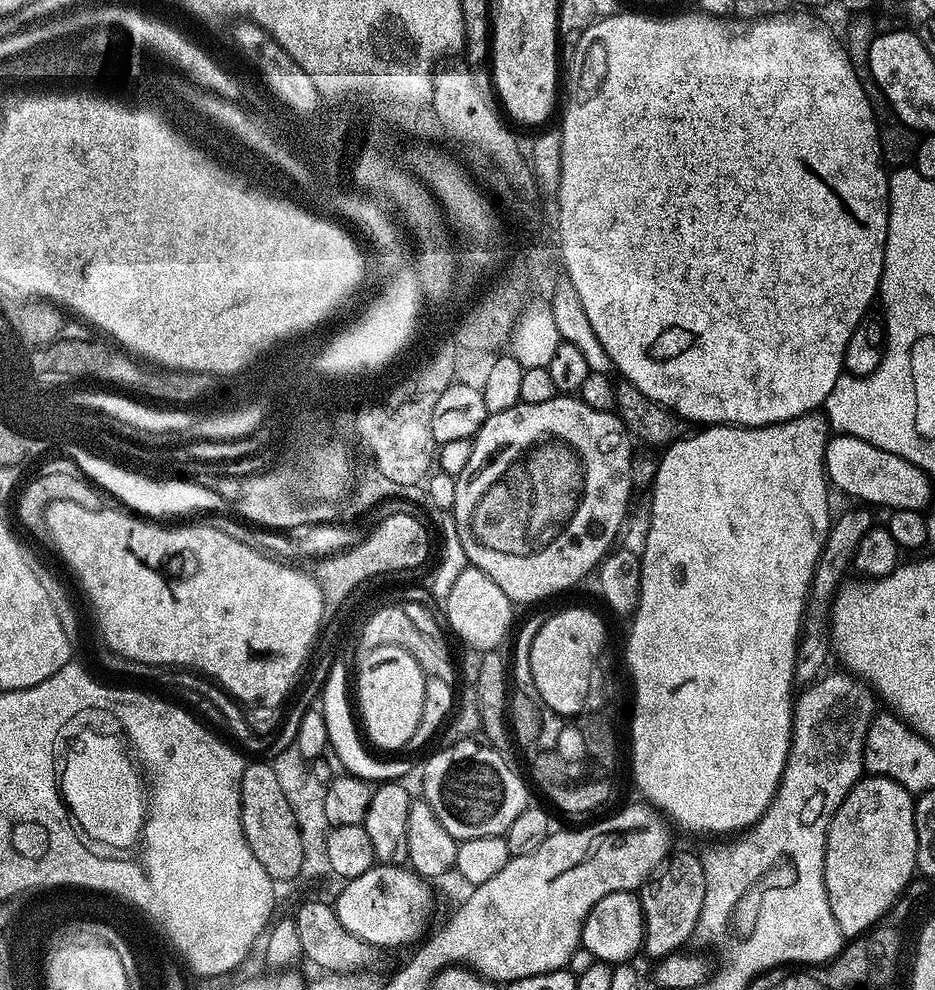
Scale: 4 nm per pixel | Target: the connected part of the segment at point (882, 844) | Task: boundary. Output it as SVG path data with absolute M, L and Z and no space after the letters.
M869 775L861 779L844 800L844 805L834 814L828 827L824 851L826 898L841 937L857 938L871 931L908 891L917 872L916 809L913 795L900 784L882 776Z

